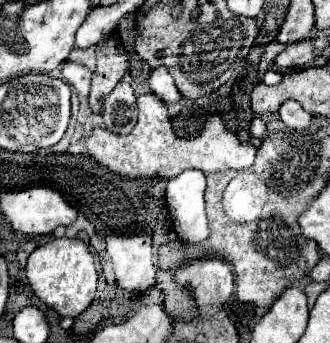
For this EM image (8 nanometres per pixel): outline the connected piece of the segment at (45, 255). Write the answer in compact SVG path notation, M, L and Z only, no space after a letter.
M52 238L50 242L38 246L28 258L26 278L40 302L52 308L62 318L76 318L80 312L84 312L94 300L98 282L94 258L88 246L82 240L72 238Z

